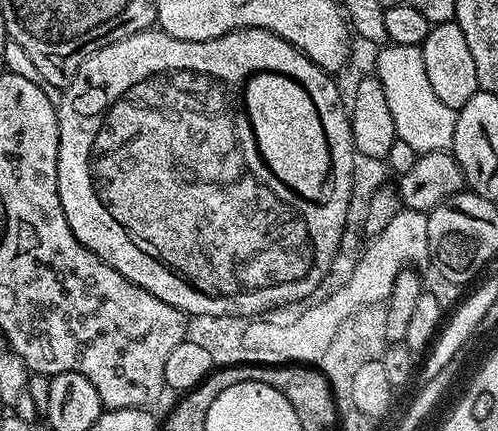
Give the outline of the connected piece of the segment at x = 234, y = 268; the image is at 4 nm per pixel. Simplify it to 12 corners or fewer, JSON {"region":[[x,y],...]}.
{"region":[[139,30],[58,111],[68,228],[188,316],[309,299],[354,190],[280,36]]}

